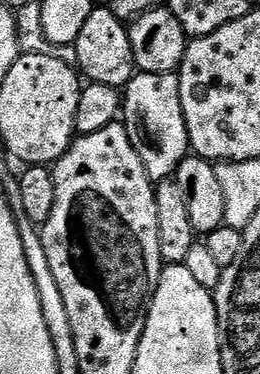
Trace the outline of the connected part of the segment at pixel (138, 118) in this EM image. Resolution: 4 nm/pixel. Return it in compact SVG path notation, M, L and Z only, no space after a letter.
M138 71L124 88L121 118L126 132L152 181L169 179L191 154L190 138L180 105L180 81L174 73Z

